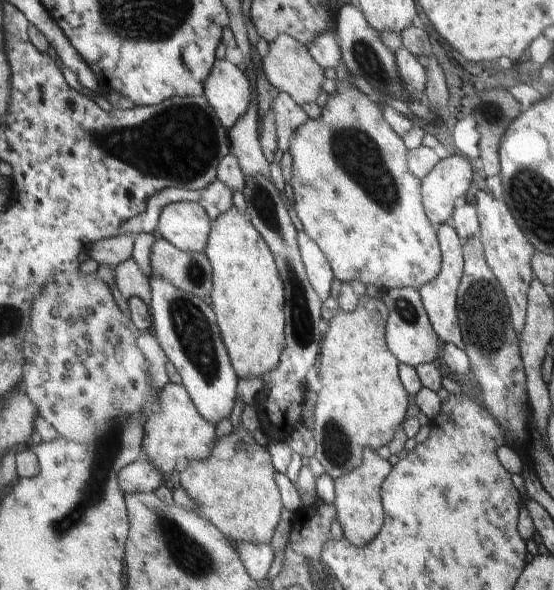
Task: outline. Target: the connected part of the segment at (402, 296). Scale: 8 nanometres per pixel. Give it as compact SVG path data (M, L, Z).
M392 289L392 291L384 291L380 299L386 303L386 307L390 311L388 313L386 333L384 333L386 347L400 361L400 365L408 365L408 367L416 369L422 363L434 363L434 359L440 355L446 361L448 373L454 379L468 377L468 371L470 371L468 355L462 349L458 349L458 347L444 345L444 343L438 341L436 333L430 327L430 321L426 317L426 311L422 307L422 301L420 301L420 295L418 295L416 289Z

